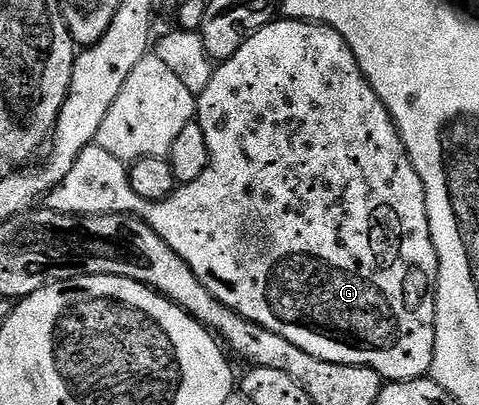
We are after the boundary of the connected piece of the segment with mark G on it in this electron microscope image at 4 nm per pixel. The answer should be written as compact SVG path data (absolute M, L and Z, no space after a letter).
M286 17L276 18L261 29L257 29L257 33L250 35L241 45L241 49L237 49L237 53L233 53L233 57L229 57L224 63L218 64L212 70L209 85L197 97L197 122L201 125L201 129L205 133L205 141L209 145L207 168L205 173L201 173L201 177L197 177L197 181L176 186L175 191L169 198L150 203L141 197L137 197L137 193L133 193L133 189L129 185L128 168L122 161L117 157L113 157L113 153L105 153L105 149L92 145L86 147L80 153L73 165L73 169L69 169L69 173L65 173L62 181L56 183L50 195L46 196L46 206L52 211L65 213L66 215L133 215L137 219L143 219L153 229L153 233L157 233L157 237L161 237L161 241L165 241L165 245L169 245L169 249L173 249L173 253L177 253L177 257L181 257L181 261L185 261L185 265L189 265L189 269L193 269L197 281L201 281L201 285L205 285L205 289L209 289L209 293L213 293L213 297L217 297L217 301L221 301L241 317L253 321L258 327L263 327L266 331L272 331L281 337L285 337L285 341L297 345L297 349L309 353L314 359L329 361L330 363L368 367L376 371L384 381L404 383L410 379L424 378L430 372L433 353L435 352L435 287L439 284L439 262L437 261L435 246L431 240L425 193L421 185L421 177L417 177L417 169L413 169L411 158L407 155L405 145L399 136L399 130L397 130L394 121L391 119L391 114L385 109L385 105L379 100L377 93L371 88L367 78L361 73L359 62L355 60L355 54L351 52L346 41L332 27L325 27L321 23L300 21Z

